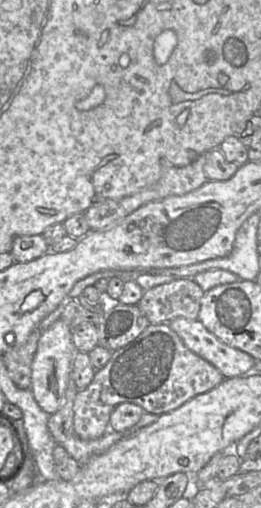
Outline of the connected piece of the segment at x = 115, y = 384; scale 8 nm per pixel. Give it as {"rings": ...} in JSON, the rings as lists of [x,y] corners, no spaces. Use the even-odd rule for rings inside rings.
{"rings":[[[168,323],[150,324],[133,342],[114,351],[109,362],[96,370],[89,386],[78,391],[73,405],[74,435],[82,440],[102,437],[109,430],[112,411],[121,403],[132,403],[147,413],[161,415],[208,392],[224,379],[215,366],[188,349]]]}

